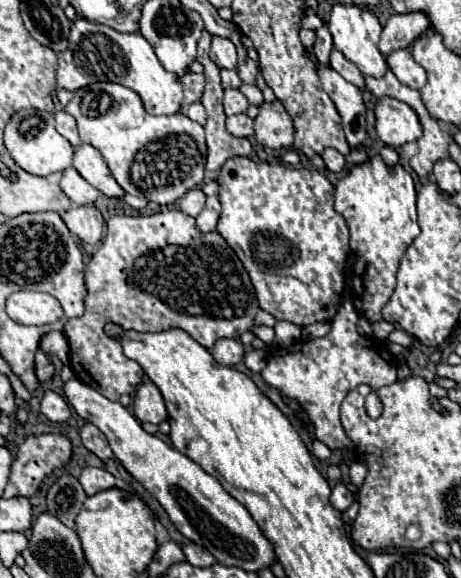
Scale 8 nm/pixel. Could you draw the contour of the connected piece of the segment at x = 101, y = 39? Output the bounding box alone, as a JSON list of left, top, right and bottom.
[57,17,183,115]

